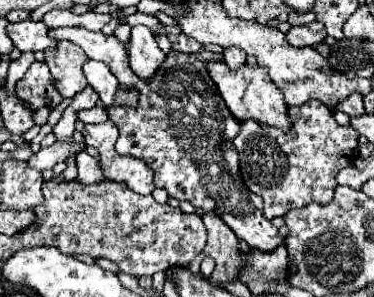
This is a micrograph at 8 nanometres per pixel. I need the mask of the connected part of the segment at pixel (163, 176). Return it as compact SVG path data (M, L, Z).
M83 27L51 29L49 35L57 41L67 39L79 45L89 59L105 61L119 79L121 89L137 89L137 107L107 107L109 119L119 129L115 145L119 155L143 159L155 173L155 185L167 189L169 197L191 201L199 211L217 213L253 249L273 251L283 243L277 229L263 215L261 197L251 193L241 177L239 153L233 145L233 139L239 135L239 121L229 113L207 71L207 63L223 61L223 55L209 51L191 55L171 49L155 75L141 79L129 65L125 45L113 35L107 37L101 31L87 31Z

